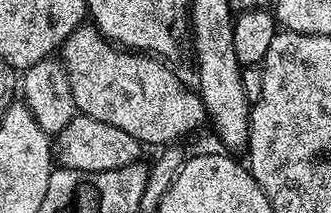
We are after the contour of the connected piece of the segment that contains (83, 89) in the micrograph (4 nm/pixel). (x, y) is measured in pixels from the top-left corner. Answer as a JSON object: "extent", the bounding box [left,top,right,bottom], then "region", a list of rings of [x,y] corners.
{"extent":[61,24,208,147],"region":[[[94,24],[78,25],[61,46],[61,62],[68,73],[69,83],[72,85],[73,99],[76,110],[84,117],[101,119],[101,123],[109,123],[133,135],[140,146],[159,145],[166,147],[182,142],[182,137],[190,135],[194,129],[208,124],[205,103],[199,98],[194,88],[186,89],[179,82],[179,77],[170,69],[166,60],[160,59],[146,51],[128,51],[116,47],[103,36]]]}

